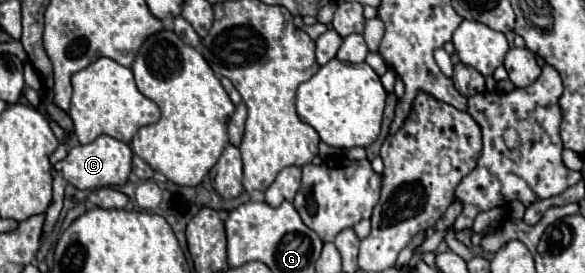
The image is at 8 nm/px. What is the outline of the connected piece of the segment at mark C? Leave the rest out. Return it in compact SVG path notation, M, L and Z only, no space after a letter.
M101 134L91 144L75 144L67 150L67 156L59 160L53 168L75 188L79 190L91 190L91 188L103 188L103 186L121 186L127 182L131 174L131 158L133 152L129 144L115 140L107 134Z

